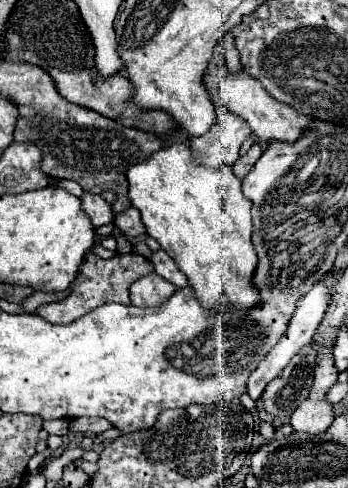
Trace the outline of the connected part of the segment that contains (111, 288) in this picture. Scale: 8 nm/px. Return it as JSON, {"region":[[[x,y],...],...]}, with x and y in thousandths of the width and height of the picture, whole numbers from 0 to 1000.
{"region":[[[253,516],[241,529],[241,553],[224,557],[224,566],[213,570],[213,578],[195,590],[195,607],[144,623],[121,623],[103,643],[115,643],[121,652],[132,652],[149,664],[195,664],[224,656],[230,648],[241,648],[247,639],[270,635],[276,627],[293,627],[305,619],[351,619],[351,623],[374,623],[368,611],[368,590],[379,586],[379,578],[391,578],[391,570],[408,570],[420,561],[443,557],[443,549],[431,545],[431,537],[402,525],[402,520],[339,520],[316,533],[299,533],[287,525],[276,525],[270,516]]]}

